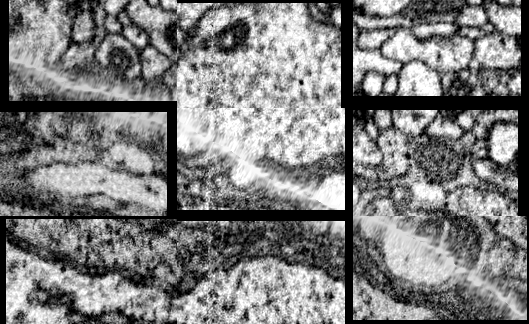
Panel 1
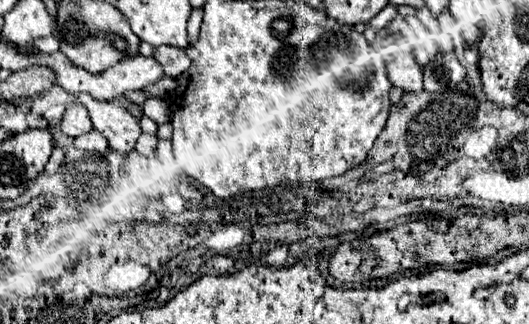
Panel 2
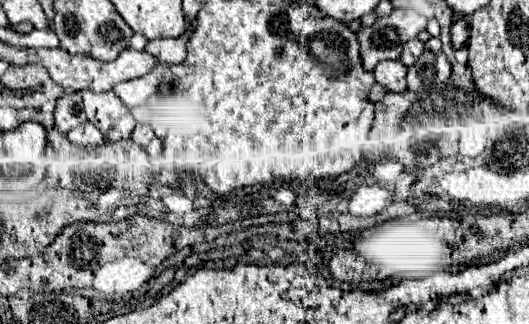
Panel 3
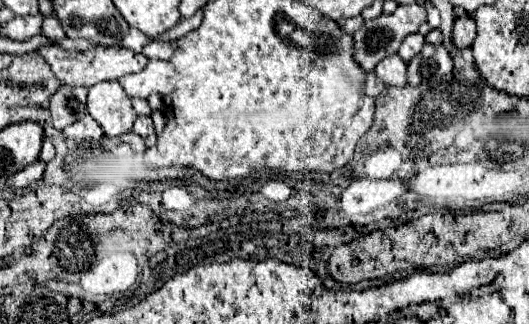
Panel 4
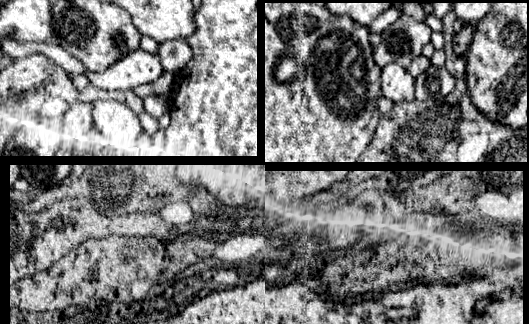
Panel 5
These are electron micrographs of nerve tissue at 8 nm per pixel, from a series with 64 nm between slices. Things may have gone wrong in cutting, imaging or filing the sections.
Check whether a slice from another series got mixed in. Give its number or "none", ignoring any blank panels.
none

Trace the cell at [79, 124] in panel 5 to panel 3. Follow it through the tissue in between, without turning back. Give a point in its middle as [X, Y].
[70, 113]

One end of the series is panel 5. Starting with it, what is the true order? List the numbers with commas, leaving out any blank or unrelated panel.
5, 2, 3, 4, 1

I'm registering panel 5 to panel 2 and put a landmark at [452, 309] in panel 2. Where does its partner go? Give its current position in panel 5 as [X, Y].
[445, 321]

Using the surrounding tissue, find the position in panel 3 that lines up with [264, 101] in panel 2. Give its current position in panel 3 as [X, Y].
[264, 95]

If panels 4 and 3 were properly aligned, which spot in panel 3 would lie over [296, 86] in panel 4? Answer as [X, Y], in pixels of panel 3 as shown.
[291, 86]

